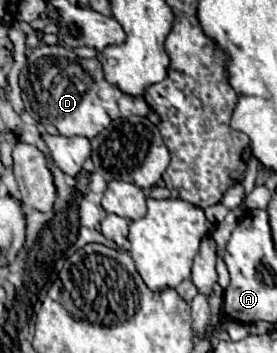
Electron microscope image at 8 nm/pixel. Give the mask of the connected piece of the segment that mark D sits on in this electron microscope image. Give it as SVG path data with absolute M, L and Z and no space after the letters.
M41 44L39 48L31 50L27 54L25 70L19 76L19 84L25 110L37 122L57 126L63 136L93 138L105 130L113 118L149 114L149 106L141 96L129 96L103 78L103 70L96 57L79 59L73 50L67 50L63 46Z

